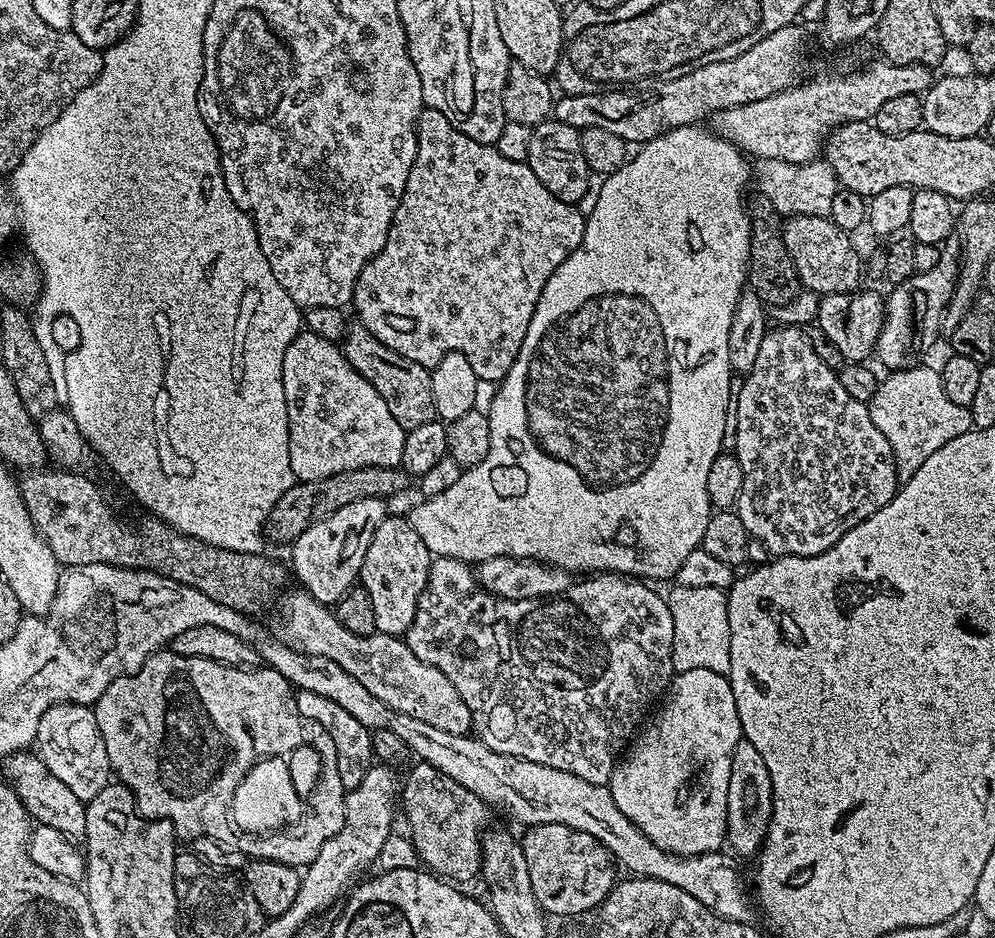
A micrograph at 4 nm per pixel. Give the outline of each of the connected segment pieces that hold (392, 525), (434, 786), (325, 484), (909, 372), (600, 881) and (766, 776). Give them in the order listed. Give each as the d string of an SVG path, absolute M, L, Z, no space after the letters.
M385 515L384 521L374 530L370 546L360 564L358 580L370 596L374 608L376 631L388 636L403 637L414 622L418 598L430 574L433 555L426 542L418 538L411 519Z
M431 762L414 765L404 784L402 780L402 790L403 786L404 816L408 819L409 828L407 831L419 861L433 875L443 879L460 884L472 879L482 866L481 840L486 826L487 804L472 791L464 790L443 776Z
M378 466L346 470L330 478L318 478L314 483L310 480L301 480L292 485L286 502L276 505L266 528L278 539L291 542L301 536L312 523L322 522L322 518L330 518L330 514L341 510L342 506L350 506L350 502L358 502L358 498L391 501L391 496L400 496L407 490L408 483L410 483L410 477L403 468L379 468Z
M920 367L889 371L888 377L885 380L883 377L877 383L868 404L874 426L886 434L886 442L890 442L894 450L896 475L901 481L909 480L914 470L918 470L918 466L922 466L922 462L934 454L934 450L942 450L946 442L958 438L958 434L972 431L974 427L970 409L946 398L939 371L935 367Z
M537 824L528 831L532 832L522 836L526 866L541 905L557 908L564 916L580 916L583 912L599 909L618 880L608 848L590 834L565 824Z
M741 738L739 742L734 746L734 754L732 755L732 761L730 762L730 786L728 787L728 830L726 833L727 847L732 847L731 851L735 853L737 857L749 856L749 858L755 857L760 851L760 846L764 842L764 836L768 832L768 824L772 820L772 783L770 782L770 770L766 770L766 762L762 759L762 754L758 754L758 746L754 746L749 740Z

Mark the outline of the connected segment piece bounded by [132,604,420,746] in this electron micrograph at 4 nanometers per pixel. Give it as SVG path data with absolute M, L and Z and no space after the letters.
M221 604L216 608L136 608L136 656L132 656L132 660L136 660L136 664L142 667L149 656L175 640L178 634L182 634L182 630L194 630L198 626L218 626L218 630L230 630L230 634L242 638L242 642L250 645L267 667L289 680L293 689L318 694L334 702L342 710L346 710L346 714L362 722L365 730L389 728L394 730L394 734L398 734L398 738L402 738L404 745L412 745L416 730L420 728L419 721L388 708L386 702L378 702L378 698L374 698L374 694L370 694L370 690L366 690L366 686L362 686L358 678L346 674L346 670L342 670L338 662L321 660L319 656L305 656L303 652L285 644L283 639L271 640L270 637L263 636L250 617L251 615L239 612L237 608Z

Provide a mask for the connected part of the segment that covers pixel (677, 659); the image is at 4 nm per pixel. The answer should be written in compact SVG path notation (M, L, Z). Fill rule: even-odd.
M676 586L673 589L666 596L674 618L673 669L676 672L714 670L727 676L730 670L730 618L725 589L710 586Z

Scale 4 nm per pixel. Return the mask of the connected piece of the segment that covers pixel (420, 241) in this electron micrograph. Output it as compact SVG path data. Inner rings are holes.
M425 107L416 119L416 157L412 163L410 174L406 178L404 192L400 196L400 205L392 219L386 242L382 250L358 274L356 285L352 291L351 307L356 307L359 323L363 324L378 342L382 342L390 350L402 354L402 358L410 358L410 362L418 362L423 368L431 370L447 352L461 352L470 358L470 366L474 366L474 374L482 382L499 382L514 366L514 358L518 358L518 350L522 346L522 338L526 338L526 326L530 326L530 318L534 314L534 306L538 306L538 298L546 286L546 282L562 266L562 262L578 246L584 237L584 221L586 217L579 212L577 205L562 202L562 198L554 198L538 178L534 178L534 170L526 162L510 162L510 158L502 158L498 150L491 144L474 142L466 134L462 134L438 110Z

